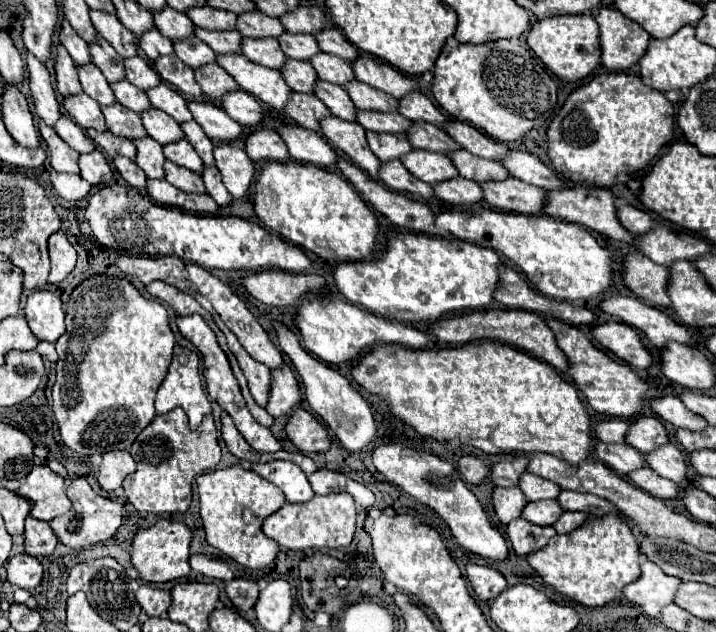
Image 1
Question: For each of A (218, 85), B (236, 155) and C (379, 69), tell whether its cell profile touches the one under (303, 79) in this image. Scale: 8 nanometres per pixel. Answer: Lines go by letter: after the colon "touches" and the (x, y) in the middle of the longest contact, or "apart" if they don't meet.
A: apart
B: apart
C: apart

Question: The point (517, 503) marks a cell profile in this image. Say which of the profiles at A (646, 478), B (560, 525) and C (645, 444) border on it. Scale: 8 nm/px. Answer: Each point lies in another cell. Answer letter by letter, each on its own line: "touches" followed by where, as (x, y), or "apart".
A: apart
B: apart
C: apart

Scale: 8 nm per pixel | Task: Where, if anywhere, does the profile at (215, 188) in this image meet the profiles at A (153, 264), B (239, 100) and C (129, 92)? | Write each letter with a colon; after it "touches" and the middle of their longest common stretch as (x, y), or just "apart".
A: apart
B: apart
C: apart

